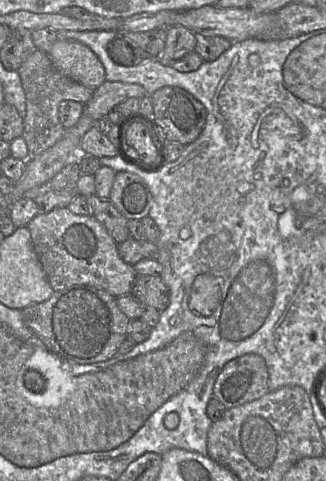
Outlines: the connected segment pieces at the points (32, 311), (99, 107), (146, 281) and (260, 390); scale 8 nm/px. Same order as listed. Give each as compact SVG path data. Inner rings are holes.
M74 285L54 291L46 301L27 306L22 310L22 317L37 343L63 361L99 363L116 356L118 347L128 335L131 320L119 309L116 298L93 286Z
M106 81L94 90L91 99L84 104L83 115L97 121L126 99L141 99L146 95L146 90L138 84Z
M160 276L136 277L131 294L144 306L162 312L170 302L170 291Z
M254 353L229 361L214 384L213 395L227 409L257 400L269 392L265 360Z

